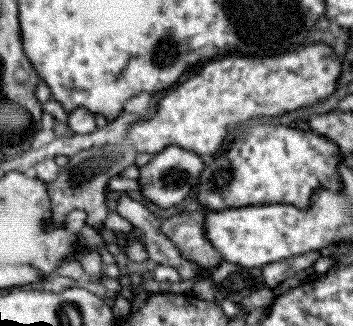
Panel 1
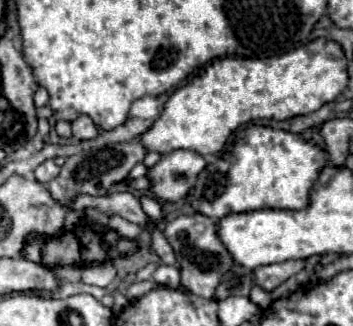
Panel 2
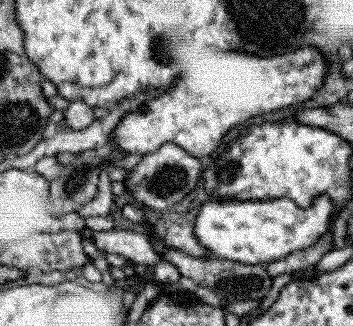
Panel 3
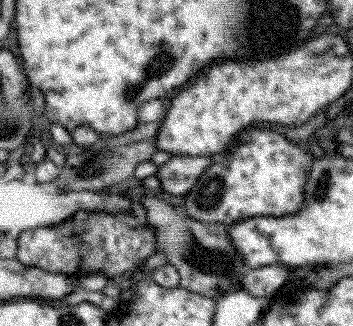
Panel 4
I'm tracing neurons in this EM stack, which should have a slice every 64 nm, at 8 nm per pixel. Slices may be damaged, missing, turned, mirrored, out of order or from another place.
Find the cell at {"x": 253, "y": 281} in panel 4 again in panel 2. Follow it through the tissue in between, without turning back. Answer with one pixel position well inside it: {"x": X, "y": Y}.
{"x": 269, "y": 277}

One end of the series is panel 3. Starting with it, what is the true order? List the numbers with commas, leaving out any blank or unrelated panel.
3, 1, 2, 4

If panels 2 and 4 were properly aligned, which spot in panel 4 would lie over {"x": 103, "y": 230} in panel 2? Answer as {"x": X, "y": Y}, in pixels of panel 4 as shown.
{"x": 103, "y": 230}

